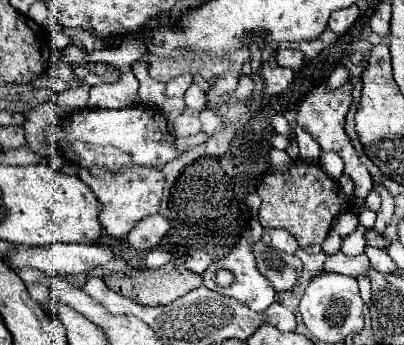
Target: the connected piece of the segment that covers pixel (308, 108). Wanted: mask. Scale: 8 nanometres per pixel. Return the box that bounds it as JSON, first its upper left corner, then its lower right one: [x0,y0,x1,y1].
[297,84,373,200]

